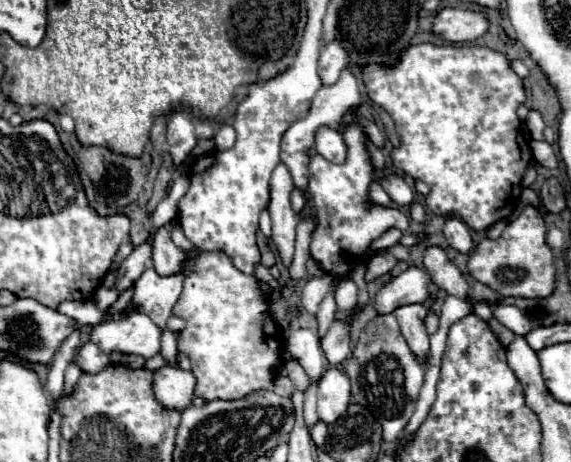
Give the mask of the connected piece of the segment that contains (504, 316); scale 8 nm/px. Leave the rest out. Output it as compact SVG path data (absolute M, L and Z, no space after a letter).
M498 304L498 306L492 308L492 312L498 318L498 322L502 322L506 328L510 328L518 336L526 336L532 330L530 320L516 306L502 306L502 304Z

